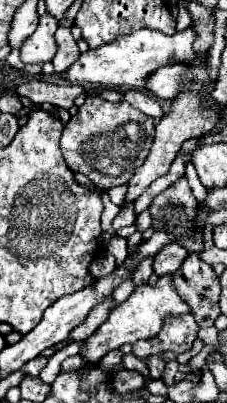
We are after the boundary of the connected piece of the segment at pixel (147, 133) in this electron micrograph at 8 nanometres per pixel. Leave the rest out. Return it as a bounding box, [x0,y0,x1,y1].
[60,96,154,190]

